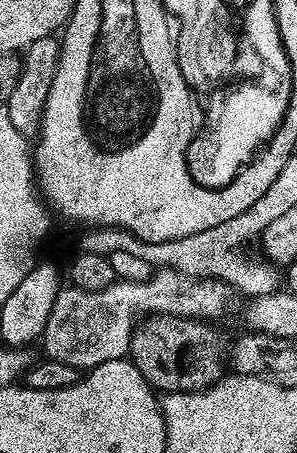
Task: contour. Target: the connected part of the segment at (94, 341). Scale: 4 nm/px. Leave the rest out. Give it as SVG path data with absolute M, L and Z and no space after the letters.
M154 269L153 275L142 282L123 282L114 280L103 292L83 292L72 288L61 288L57 299L47 316L47 328L43 335L46 359L54 358L68 366L74 366L78 372L88 372L107 360L124 358L129 354L133 331L139 322L139 316L170 314L175 317L191 319L208 319L208 314L217 314L229 306L231 291L226 282L214 278L188 278L179 272L167 269Z

